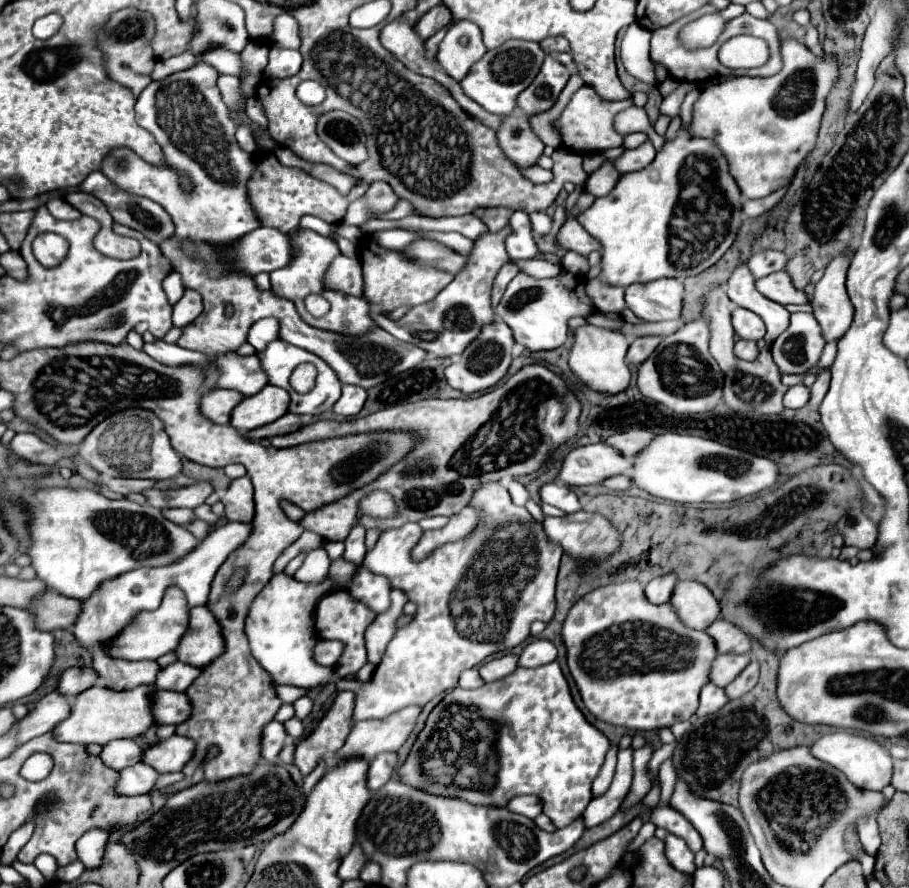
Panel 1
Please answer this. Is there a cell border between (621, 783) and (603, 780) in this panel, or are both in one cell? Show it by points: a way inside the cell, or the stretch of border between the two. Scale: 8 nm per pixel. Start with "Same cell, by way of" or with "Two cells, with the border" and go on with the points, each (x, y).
Two cells, with the border (594, 797), (604, 794), (609, 789), (609, 786), (611, 785), (616, 770), (616, 763), (618, 760), (617, 756), (620, 750)

